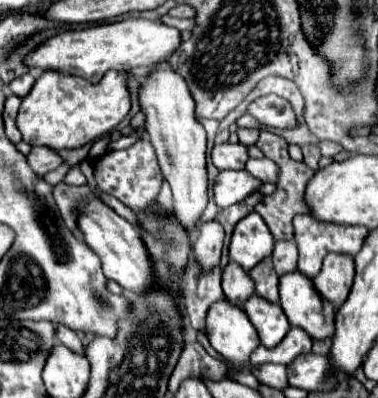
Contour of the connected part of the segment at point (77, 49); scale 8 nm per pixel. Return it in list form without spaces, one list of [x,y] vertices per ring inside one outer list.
[[[127,18],[113,24],[99,24],[83,30],[71,30],[53,36],[41,44],[33,54],[25,58],[31,68],[41,70],[61,70],[67,74],[83,76],[91,84],[97,84],[107,70],[129,72],[139,66],[153,66],[171,58],[171,54],[181,46],[181,32],[163,24],[161,20],[147,18]]]

